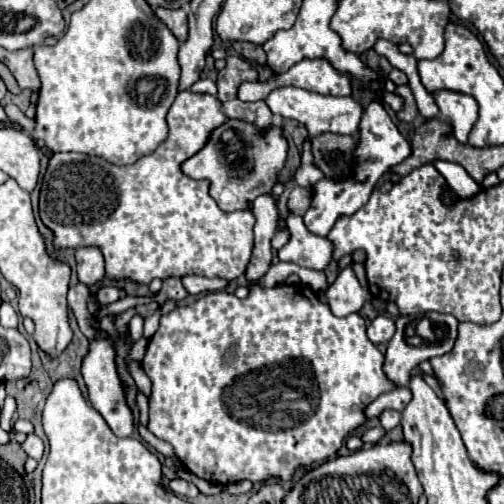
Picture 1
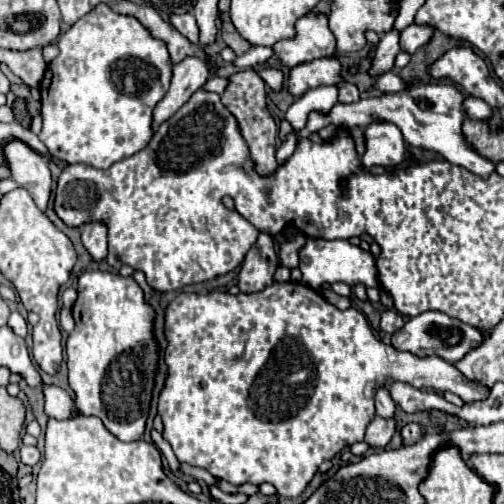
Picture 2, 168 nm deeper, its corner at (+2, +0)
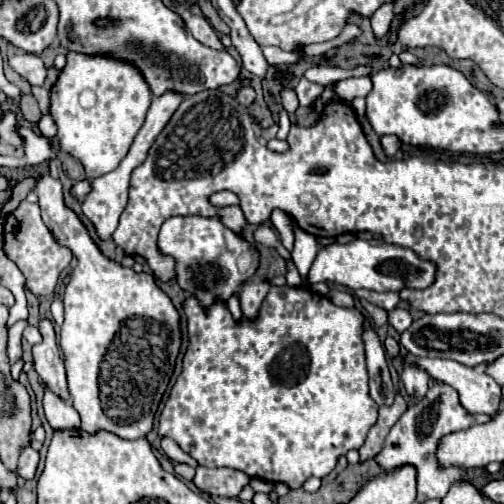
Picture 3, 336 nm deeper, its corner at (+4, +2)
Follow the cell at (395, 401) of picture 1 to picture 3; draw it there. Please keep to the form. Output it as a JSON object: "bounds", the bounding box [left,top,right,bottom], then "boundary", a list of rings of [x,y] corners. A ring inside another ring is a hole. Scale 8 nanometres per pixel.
{"bounds":[402,364,429,396],"boundary":[[[406,364],[402,372],[402,382],[410,396],[425,396],[429,389],[428,372],[416,364]]]}

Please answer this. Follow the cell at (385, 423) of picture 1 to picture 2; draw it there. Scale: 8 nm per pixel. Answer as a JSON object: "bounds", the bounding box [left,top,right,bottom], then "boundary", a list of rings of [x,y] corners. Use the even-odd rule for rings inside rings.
{"bounds":[376,388,396,418],"boundary":[[[380,388],[376,392],[376,414],[382,416],[382,418],[392,418],[394,416],[394,410],[396,410],[396,404],[390,398],[388,388]]]}

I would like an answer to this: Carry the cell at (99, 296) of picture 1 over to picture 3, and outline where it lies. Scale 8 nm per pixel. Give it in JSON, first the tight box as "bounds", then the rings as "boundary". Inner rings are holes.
{"bounds":[36,174,182,440],"boundary":[[[50,174],[40,176],[36,194],[40,198],[38,204],[42,208],[44,224],[52,230],[58,244],[70,248],[78,260],[78,266],[72,270],[72,278],[66,284],[66,292],[64,292],[66,318],[60,328],[60,348],[64,352],[68,390],[72,396],[72,404],[82,418],[82,430],[86,430],[88,434],[96,434],[104,430],[126,440],[144,438],[152,430],[154,414],[170,384],[176,358],[180,354],[180,346],[182,346],[180,312],[174,308],[168,294],[156,284],[156,278],[152,274],[146,274],[146,272],[138,274],[132,268],[124,268],[122,264],[106,258],[100,252],[100,248],[92,242],[78,214],[64,204],[60,180],[54,180]],[[116,336],[118,336],[118,348],[116,352],[112,352],[112,362],[102,364],[102,380],[98,380],[100,362],[104,360],[104,354],[108,352]]]}

